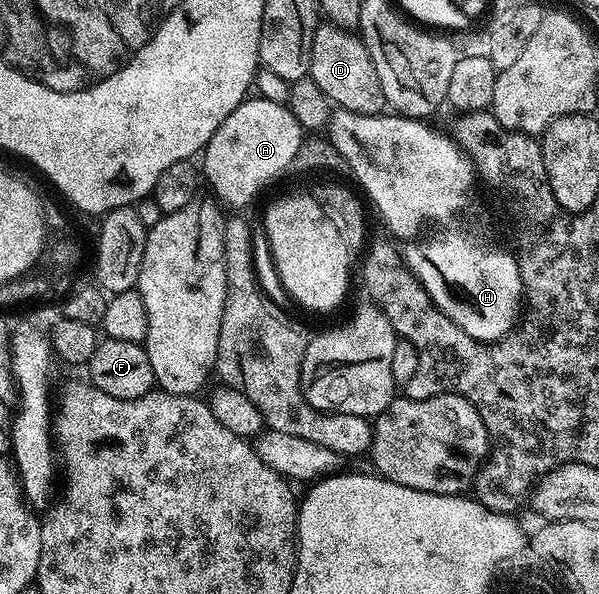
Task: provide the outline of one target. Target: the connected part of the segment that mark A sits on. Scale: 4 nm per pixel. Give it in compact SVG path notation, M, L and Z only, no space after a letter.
M250 96L211 135L205 145L203 177L209 180L212 196L222 206L245 205L268 181L273 181L284 169L288 170L303 140L303 128L289 110L288 104Z

